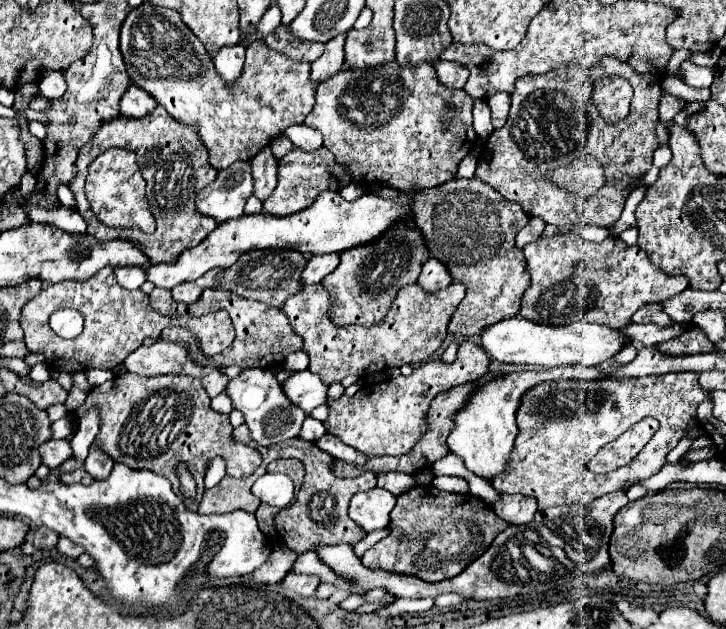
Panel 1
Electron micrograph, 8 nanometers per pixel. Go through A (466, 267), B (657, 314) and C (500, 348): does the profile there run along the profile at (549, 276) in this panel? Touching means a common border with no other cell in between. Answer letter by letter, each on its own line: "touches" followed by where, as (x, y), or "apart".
A: touches (530, 279)
B: touches (641, 307)
C: touches (541, 323)

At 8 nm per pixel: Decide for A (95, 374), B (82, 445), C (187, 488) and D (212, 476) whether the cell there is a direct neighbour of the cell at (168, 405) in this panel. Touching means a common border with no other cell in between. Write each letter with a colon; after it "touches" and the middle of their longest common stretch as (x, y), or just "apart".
A: touches (104, 382)
B: touches (99, 418)
C: touches (194, 481)
D: touches (207, 465)

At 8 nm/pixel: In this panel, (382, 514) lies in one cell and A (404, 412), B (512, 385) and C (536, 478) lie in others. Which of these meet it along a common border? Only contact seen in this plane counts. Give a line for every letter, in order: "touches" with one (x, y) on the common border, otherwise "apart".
A: apart
B: apart
C: apart

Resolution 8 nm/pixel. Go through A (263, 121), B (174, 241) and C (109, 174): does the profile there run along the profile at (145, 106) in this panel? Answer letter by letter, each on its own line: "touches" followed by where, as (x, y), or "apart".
A: touches (146, 91)
B: touches (138, 118)
C: apart

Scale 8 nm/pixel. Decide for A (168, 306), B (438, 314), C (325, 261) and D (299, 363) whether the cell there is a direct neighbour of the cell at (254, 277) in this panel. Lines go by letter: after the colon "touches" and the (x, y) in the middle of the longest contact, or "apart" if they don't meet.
A: touches (227, 290)
B: touches (291, 295)
C: touches (302, 271)
D: apart

